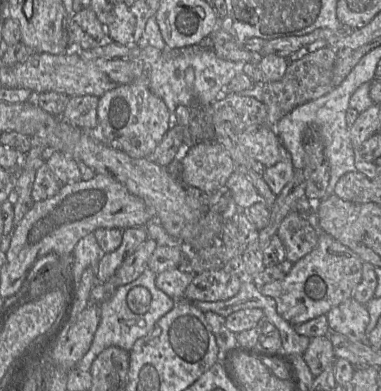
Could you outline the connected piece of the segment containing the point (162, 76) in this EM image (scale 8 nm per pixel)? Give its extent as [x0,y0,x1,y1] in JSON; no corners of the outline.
[143,17,244,118]

